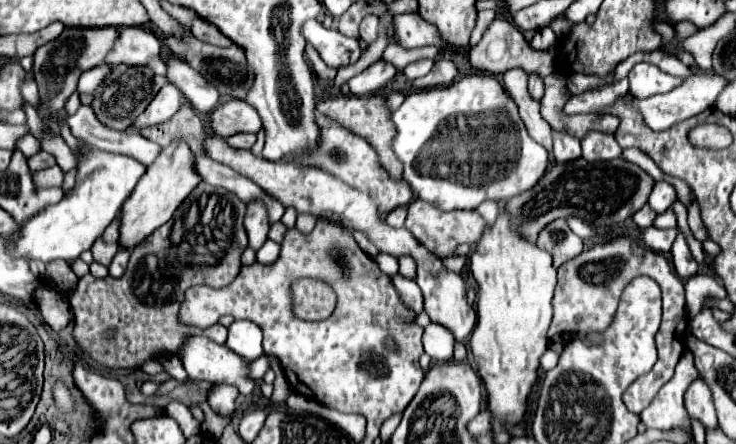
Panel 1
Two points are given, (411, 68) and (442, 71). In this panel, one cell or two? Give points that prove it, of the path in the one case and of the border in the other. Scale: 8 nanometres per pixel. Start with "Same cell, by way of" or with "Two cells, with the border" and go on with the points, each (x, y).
Two cells, with the border (411, 82), (414, 79), (417, 79), (418, 77), (424, 77), (424, 75), (427, 75), (432, 70), (435, 60)

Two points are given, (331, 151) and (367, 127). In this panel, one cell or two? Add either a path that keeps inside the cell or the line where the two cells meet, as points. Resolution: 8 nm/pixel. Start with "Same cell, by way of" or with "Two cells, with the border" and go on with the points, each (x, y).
Two cells, with the border (339, 123), (343, 125), (343, 128), (349, 129), (349, 132), (362, 136), (363, 140), (366, 140), (367, 144), (370, 144), (372, 148)

